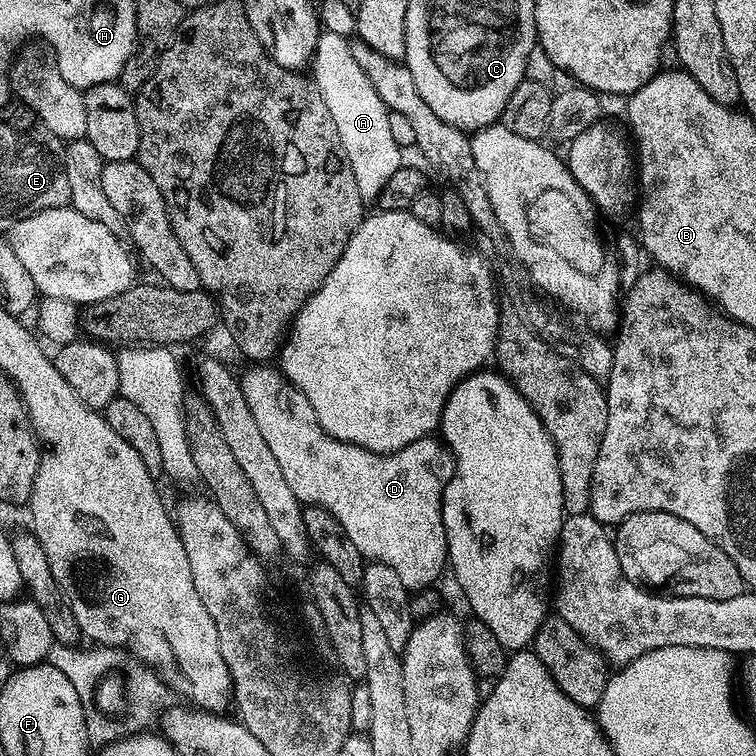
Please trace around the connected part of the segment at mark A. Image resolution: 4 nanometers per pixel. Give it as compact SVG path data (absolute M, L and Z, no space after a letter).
M321 31L310 76L326 102L326 110L330 110L330 118L334 118L334 126L338 126L338 138L354 170L354 182L358 182L358 194L365 202L375 201L382 186L390 182L390 174L402 166L402 149L390 135L388 107L378 98L378 90L370 86L358 62L354 62L349 41L342 34Z

